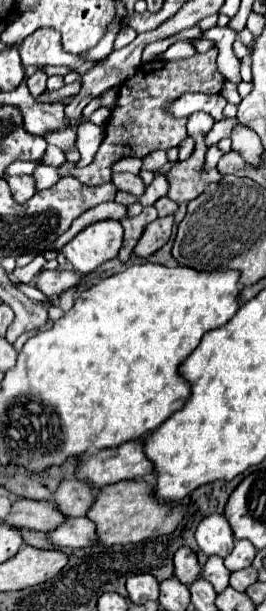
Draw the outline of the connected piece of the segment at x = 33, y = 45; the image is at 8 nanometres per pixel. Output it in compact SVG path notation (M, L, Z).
M40 28L34 34L30 34L24 44L18 48L20 56L22 56L22 64L30 66L48 66L48 64L56 64L56 66L72 66L76 68L78 74L84 74L86 68L94 66L96 62L84 62L74 54L68 54L62 50L61 35L54 28Z

